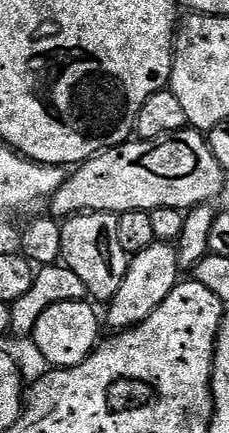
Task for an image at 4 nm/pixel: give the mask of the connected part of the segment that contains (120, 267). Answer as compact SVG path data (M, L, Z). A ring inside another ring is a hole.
M75 213L65 218L62 226L62 261L84 281L87 294L95 302L113 302L120 283L124 283L131 254L120 247L117 213ZM95 297L95 298L94 298ZM98 300L98 301L97 301Z

